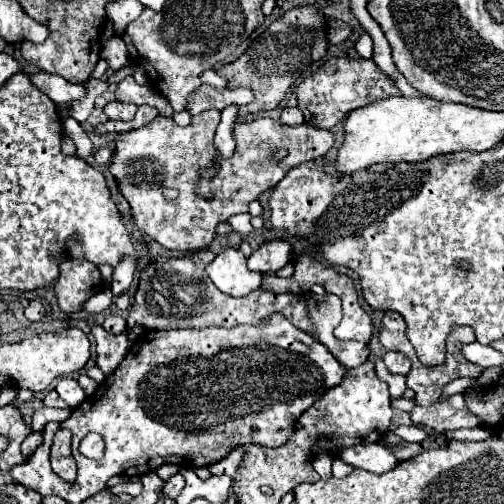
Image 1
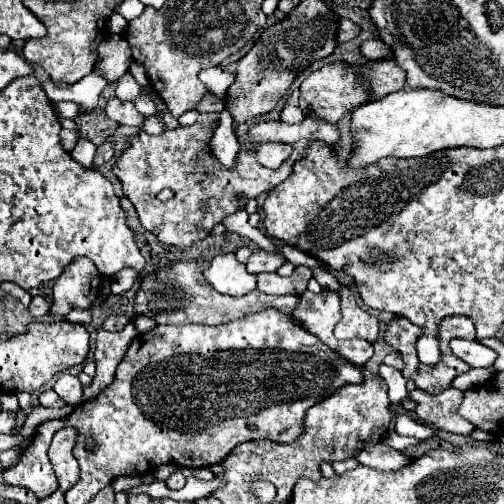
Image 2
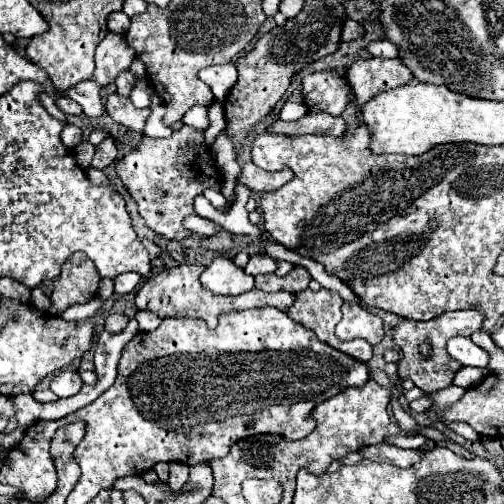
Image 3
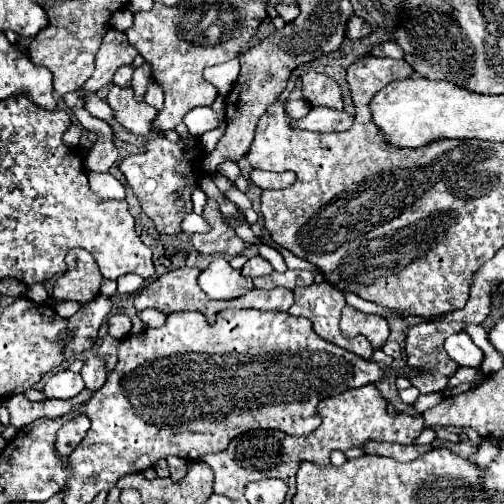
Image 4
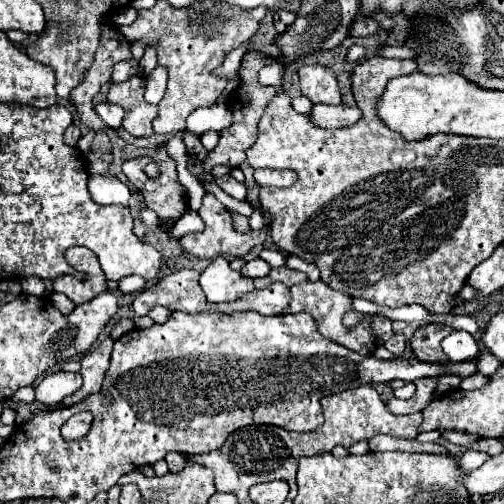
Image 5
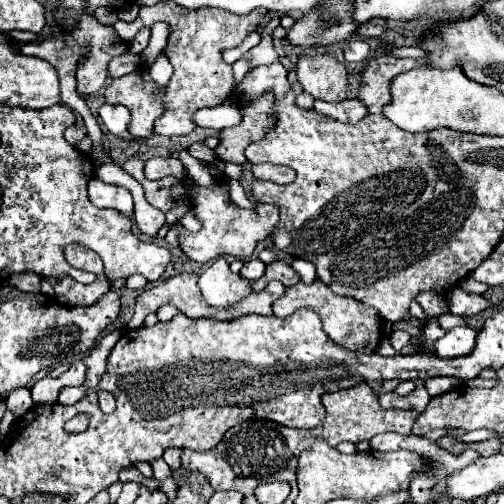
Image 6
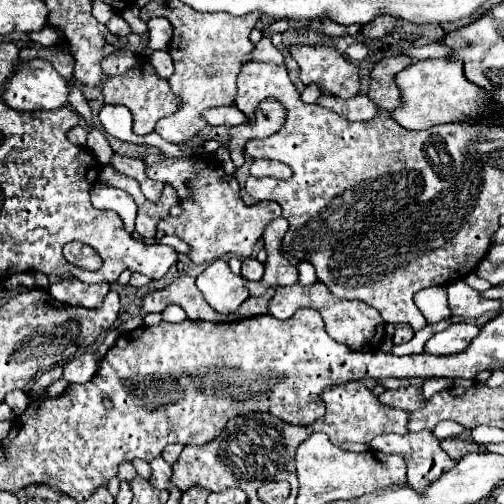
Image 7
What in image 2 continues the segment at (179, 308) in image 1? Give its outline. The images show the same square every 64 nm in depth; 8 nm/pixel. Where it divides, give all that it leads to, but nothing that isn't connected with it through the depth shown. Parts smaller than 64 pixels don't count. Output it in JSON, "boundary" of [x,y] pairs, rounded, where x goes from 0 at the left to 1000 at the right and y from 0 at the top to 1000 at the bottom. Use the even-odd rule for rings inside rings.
{"boundary":[[[349,520],[329,532],[317,532],[313,540],[302,540],[286,548],[278,575],[270,579],[270,623],[286,623],[306,631],[313,643],[417,643],[433,647],[468,631],[480,631],[500,619],[516,619],[524,611],[548,611],[560,623],[579,623],[579,611],[591,603],[587,583],[563,583],[563,587],[536,587],[516,575],[500,575],[484,587],[460,591],[433,583],[401,548],[413,520]]]}

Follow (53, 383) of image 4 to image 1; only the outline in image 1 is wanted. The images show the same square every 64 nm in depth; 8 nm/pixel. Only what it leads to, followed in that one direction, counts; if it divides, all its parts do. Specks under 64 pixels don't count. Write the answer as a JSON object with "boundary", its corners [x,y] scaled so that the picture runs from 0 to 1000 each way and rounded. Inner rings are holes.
{"boundary":[[[139,746],[119,750],[107,774],[115,778],[115,786],[119,786],[139,810],[151,810],[151,806],[171,790],[171,782],[167,782],[167,774],[159,770],[159,762],[155,762],[147,750],[139,750]]]}

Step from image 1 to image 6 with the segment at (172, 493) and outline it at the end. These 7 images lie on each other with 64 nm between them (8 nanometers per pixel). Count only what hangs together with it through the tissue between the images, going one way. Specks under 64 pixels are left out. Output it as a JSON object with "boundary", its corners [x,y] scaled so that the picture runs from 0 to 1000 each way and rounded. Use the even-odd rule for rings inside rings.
{"boundary":[[[329,889],[321,909],[329,913],[329,921],[333,921],[341,933],[353,933],[353,929],[357,929],[357,901],[361,901],[361,889]]]}

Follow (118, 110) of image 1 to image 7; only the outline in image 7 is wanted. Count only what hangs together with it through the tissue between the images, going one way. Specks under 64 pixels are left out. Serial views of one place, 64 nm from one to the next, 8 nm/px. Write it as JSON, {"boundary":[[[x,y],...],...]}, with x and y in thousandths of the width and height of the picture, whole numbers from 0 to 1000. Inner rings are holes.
{"boundary":[[[278,115],[274,127],[242,151],[214,151],[202,167],[202,183],[206,183],[206,202],[210,206],[242,206],[262,222],[266,262],[274,270],[298,266],[317,234],[337,230],[341,222],[349,222],[353,202],[357,202],[357,194],[349,194],[349,187],[337,179],[333,163],[310,147],[310,139],[294,123],[294,115]]]}

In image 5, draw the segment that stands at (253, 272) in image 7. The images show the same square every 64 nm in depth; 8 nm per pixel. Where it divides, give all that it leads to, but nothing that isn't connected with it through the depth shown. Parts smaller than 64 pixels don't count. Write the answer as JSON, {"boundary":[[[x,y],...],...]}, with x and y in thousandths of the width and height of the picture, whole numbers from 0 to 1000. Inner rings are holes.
{"boundary":[[[504,512],[496,520],[488,520],[488,528],[480,532],[480,544],[492,552],[512,552],[512,548],[528,548],[536,540],[536,524],[524,520],[520,512]]]}

